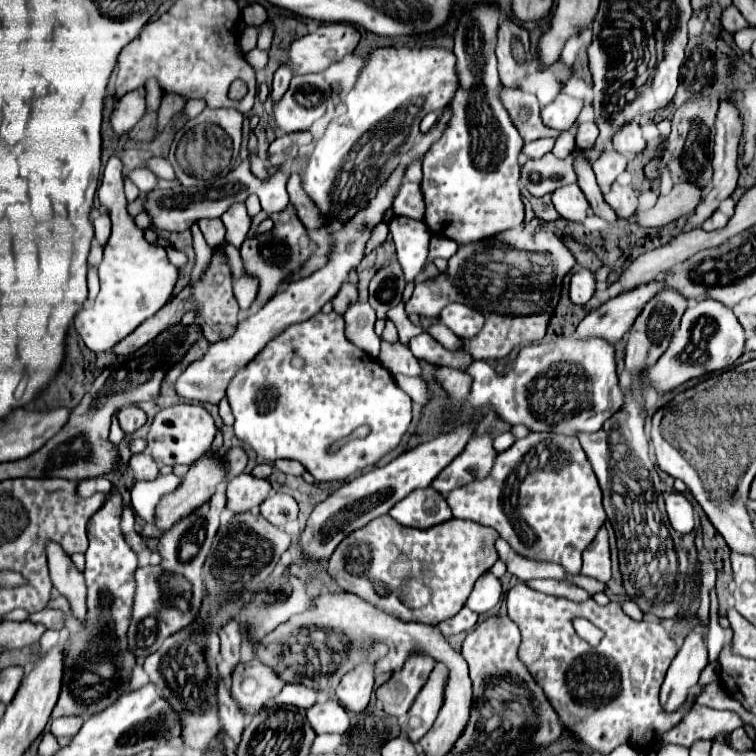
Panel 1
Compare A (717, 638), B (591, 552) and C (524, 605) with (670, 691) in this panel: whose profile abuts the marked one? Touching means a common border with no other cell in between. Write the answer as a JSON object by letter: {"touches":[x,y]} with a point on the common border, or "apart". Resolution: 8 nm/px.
{"A":{"touches":[706,648]},"B":"apart","C":{"touches":[663,682]}}

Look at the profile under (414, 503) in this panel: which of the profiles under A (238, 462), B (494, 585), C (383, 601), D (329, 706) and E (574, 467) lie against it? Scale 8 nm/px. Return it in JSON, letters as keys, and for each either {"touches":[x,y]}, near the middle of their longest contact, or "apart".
{"A":"apart","B":"apart","C":{"touches":[416,527]},"D":"apart","E":{"touches":[448,505]}}

